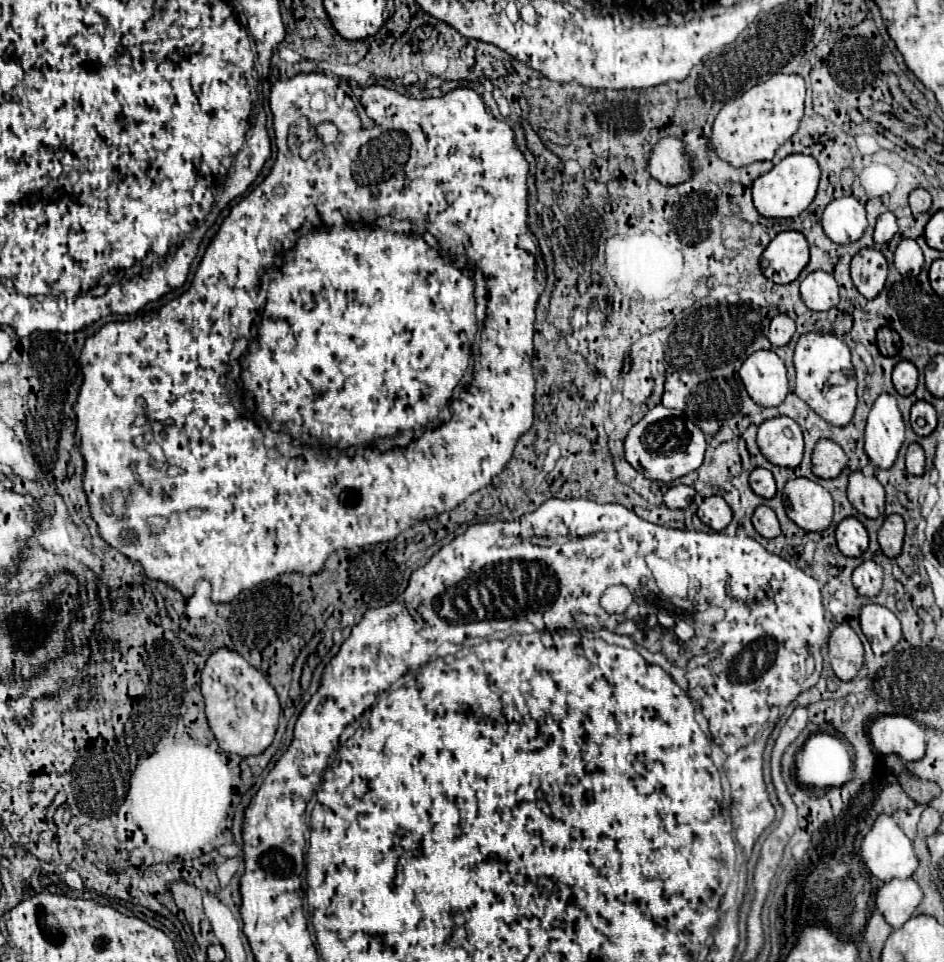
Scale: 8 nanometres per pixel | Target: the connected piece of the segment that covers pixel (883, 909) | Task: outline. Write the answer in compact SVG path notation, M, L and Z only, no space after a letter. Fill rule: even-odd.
M913 878L889 880L877 890L877 910L893 926L901 928L919 906L923 892Z

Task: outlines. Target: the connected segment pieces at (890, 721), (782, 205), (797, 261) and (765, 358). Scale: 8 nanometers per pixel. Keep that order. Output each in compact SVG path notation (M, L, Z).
M881 716L869 726L869 740L877 754L897 754L901 760L919 760L925 754L925 728L907 716Z
M791 154L783 158L773 170L759 176L753 182L753 202L761 216L767 218L795 218L799 216L815 198L817 186L819 186L821 170L813 156L805 154Z
M779 232L761 256L763 274L775 284L793 282L809 262L809 246L801 232Z
M759 350L751 354L743 362L739 376L753 402L765 408L779 406L789 392L785 364L771 350Z

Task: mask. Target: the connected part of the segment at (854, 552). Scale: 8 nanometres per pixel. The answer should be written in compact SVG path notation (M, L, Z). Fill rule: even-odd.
M845 518L837 526L837 546L845 556L861 556L869 546L869 536L865 526L857 518Z

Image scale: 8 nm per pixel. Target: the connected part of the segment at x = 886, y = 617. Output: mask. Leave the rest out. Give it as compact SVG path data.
M865 604L859 614L861 620L861 630L867 636L873 652L877 656L893 650L893 646L901 638L901 624L897 616L879 604Z

